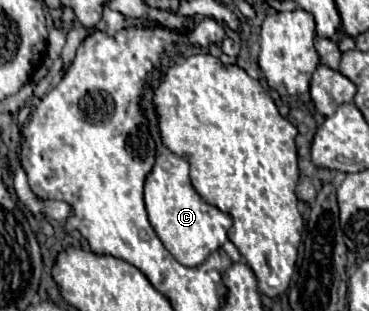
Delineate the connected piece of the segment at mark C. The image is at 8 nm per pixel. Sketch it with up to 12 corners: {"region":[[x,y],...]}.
{"region":[[168,152],[144,184],[164,248],[202,264],[232,218],[206,204],[190,164]]}

